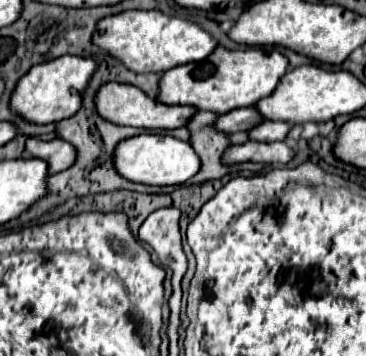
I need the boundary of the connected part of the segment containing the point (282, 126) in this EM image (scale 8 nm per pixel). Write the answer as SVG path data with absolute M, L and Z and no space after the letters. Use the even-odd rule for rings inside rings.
M263 121L259 129L249 131L249 137L255 141L283 141L289 135L291 127L293 125L287 121Z

